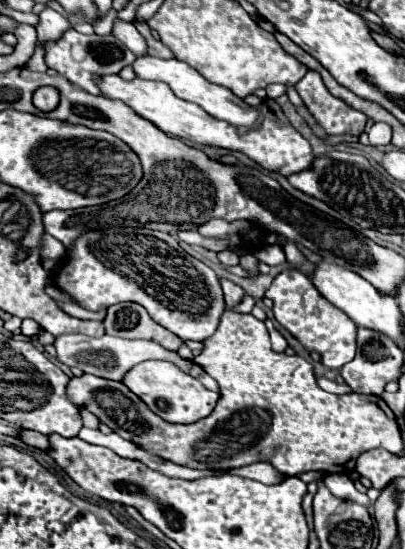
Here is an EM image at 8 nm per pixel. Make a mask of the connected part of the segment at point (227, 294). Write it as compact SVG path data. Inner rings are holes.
M226 278L220 280L222 282L222 290L224 290L224 298L226 298L226 306L232 308L236 306L236 302L240 302L240 298L244 296L244 290L240 286L236 286L234 282L228 282Z

